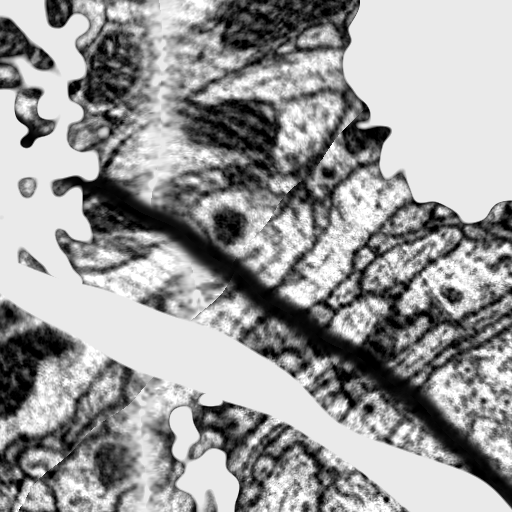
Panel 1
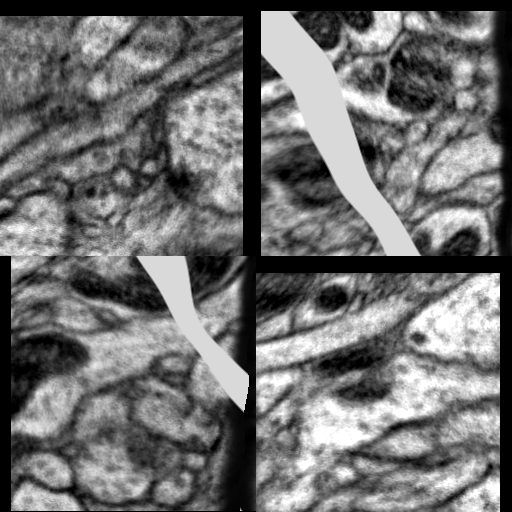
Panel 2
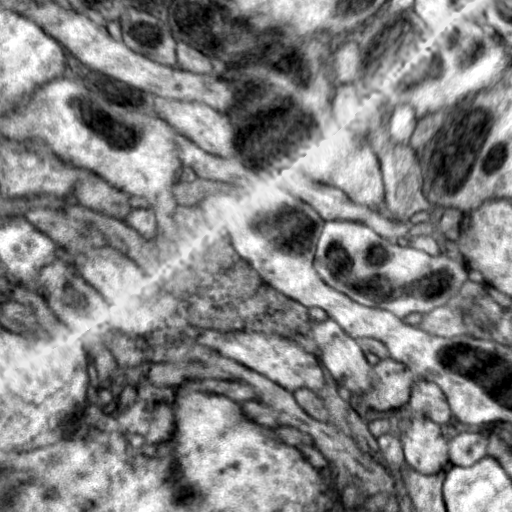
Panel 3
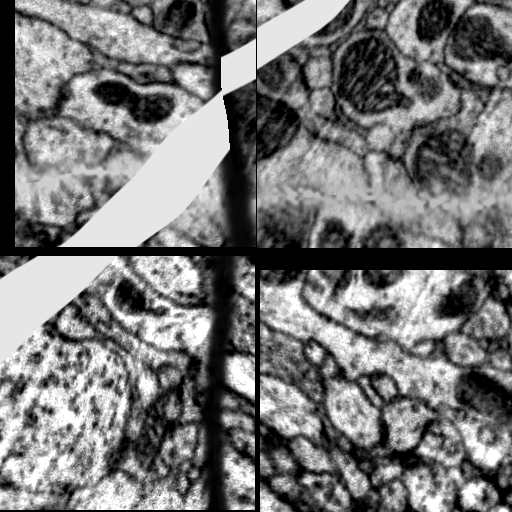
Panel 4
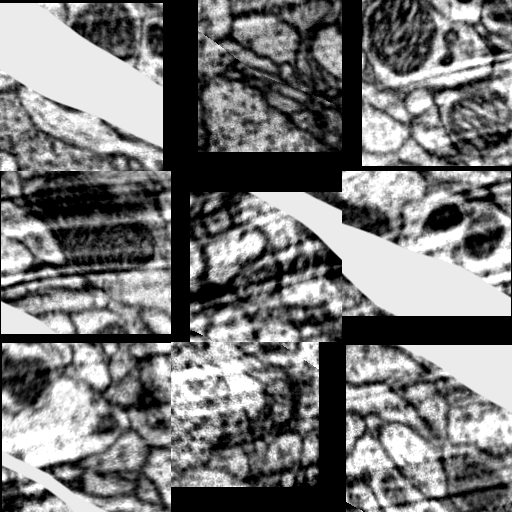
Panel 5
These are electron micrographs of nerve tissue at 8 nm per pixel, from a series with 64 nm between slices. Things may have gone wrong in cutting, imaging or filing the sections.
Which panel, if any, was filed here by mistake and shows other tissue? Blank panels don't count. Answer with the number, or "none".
none

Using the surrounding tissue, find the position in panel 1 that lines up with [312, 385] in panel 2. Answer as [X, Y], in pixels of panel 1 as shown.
[343, 152]

